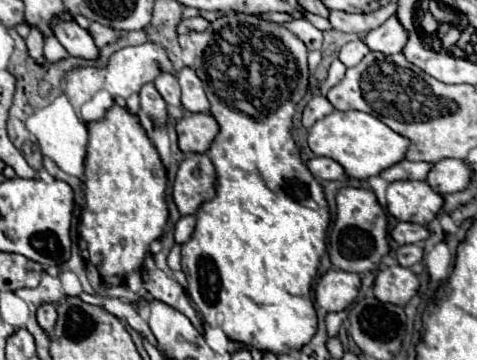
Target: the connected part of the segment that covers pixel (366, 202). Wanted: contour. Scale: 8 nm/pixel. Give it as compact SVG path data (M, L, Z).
M344 187L336 195L336 221L330 231L330 261L336 269L350 273L374 271L380 265L380 257L388 253L388 221L384 209L378 205L374 191Z

